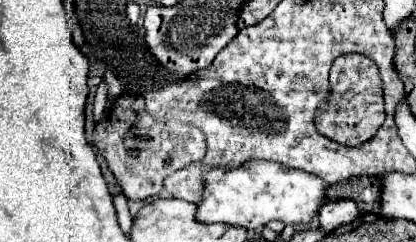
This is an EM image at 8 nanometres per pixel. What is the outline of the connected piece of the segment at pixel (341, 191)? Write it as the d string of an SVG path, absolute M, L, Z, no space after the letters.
M354 176L350 180L332 184L326 190L326 196L330 200L342 200L342 198L354 200L362 214L380 212L380 194L382 194L382 180L376 176Z

